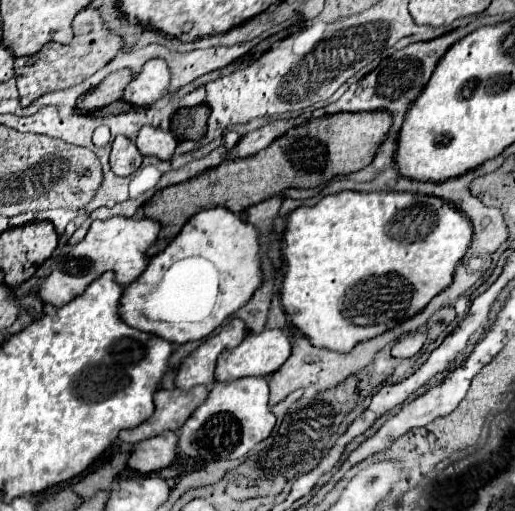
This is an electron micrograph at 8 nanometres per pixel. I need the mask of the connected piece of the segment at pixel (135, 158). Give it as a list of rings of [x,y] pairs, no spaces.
[[[117,136],[113,140],[113,148],[111,148],[111,170],[117,176],[131,176],[133,172],[139,170],[143,162],[141,152],[137,150],[137,146],[125,138],[125,136]]]

